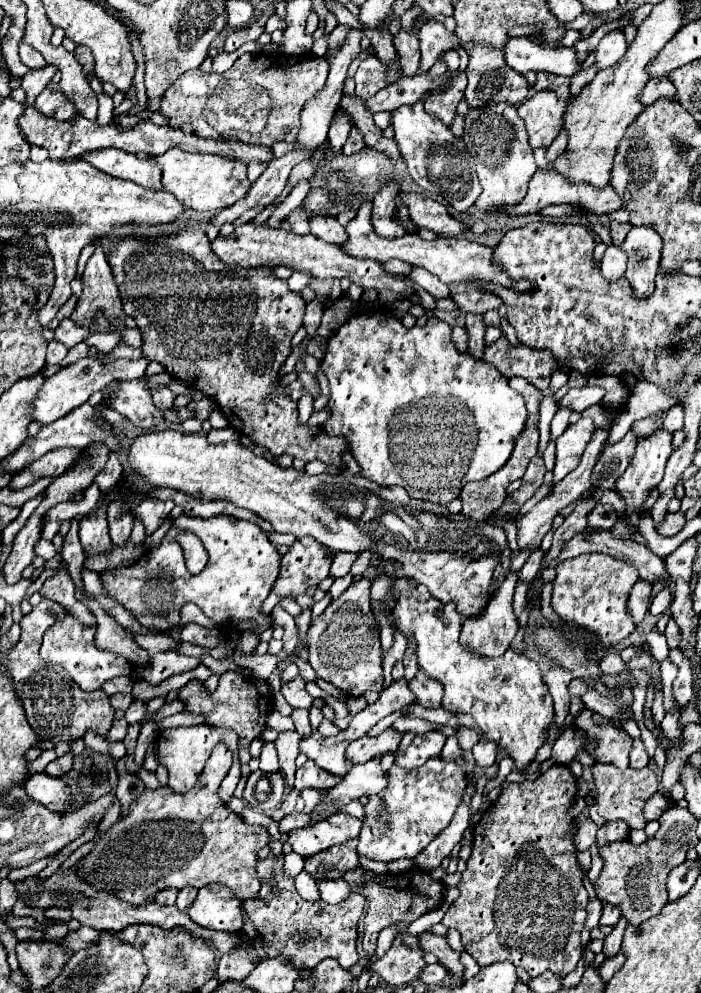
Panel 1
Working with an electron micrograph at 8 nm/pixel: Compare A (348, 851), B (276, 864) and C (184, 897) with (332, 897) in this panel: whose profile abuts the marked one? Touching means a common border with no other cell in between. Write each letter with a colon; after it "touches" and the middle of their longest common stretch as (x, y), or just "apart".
A: touches (329, 878)
B: touches (334, 903)
C: apart

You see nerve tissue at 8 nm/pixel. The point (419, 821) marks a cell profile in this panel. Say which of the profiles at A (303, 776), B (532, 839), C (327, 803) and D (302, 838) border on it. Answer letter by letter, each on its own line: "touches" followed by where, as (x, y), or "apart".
A: apart
B: apart
C: touches (383, 788)
D: touches (360, 829)

